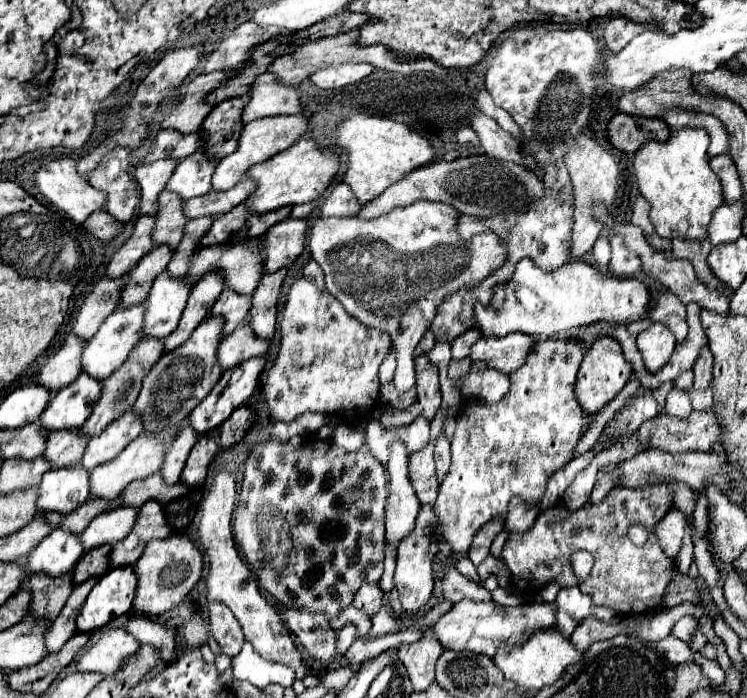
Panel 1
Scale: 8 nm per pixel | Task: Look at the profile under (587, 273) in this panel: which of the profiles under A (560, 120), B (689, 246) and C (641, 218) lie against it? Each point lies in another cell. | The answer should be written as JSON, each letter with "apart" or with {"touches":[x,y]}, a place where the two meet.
{"A":{"touches":[508,279]},"B":"apart","C":"apart"}

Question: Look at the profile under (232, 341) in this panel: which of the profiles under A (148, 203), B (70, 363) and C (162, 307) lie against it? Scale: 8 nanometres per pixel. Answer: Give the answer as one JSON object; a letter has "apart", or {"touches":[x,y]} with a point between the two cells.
{"A":"apart","B":"apart","C":"apart"}

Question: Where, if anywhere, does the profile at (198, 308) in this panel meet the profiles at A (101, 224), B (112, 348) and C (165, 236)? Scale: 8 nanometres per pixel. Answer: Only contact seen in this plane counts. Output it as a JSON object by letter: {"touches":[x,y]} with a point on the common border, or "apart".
{"A":"apart","B":"apart","C":"apart"}

